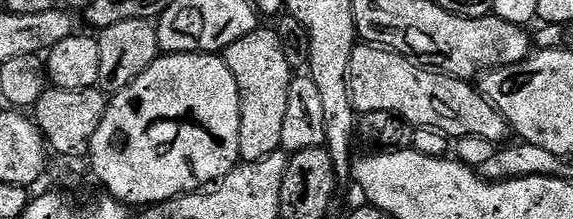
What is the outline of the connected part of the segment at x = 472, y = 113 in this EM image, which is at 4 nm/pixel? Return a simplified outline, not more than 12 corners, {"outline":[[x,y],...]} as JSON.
{"outline":[[354,47],[354,112],[501,145],[509,123],[472,82]]}

